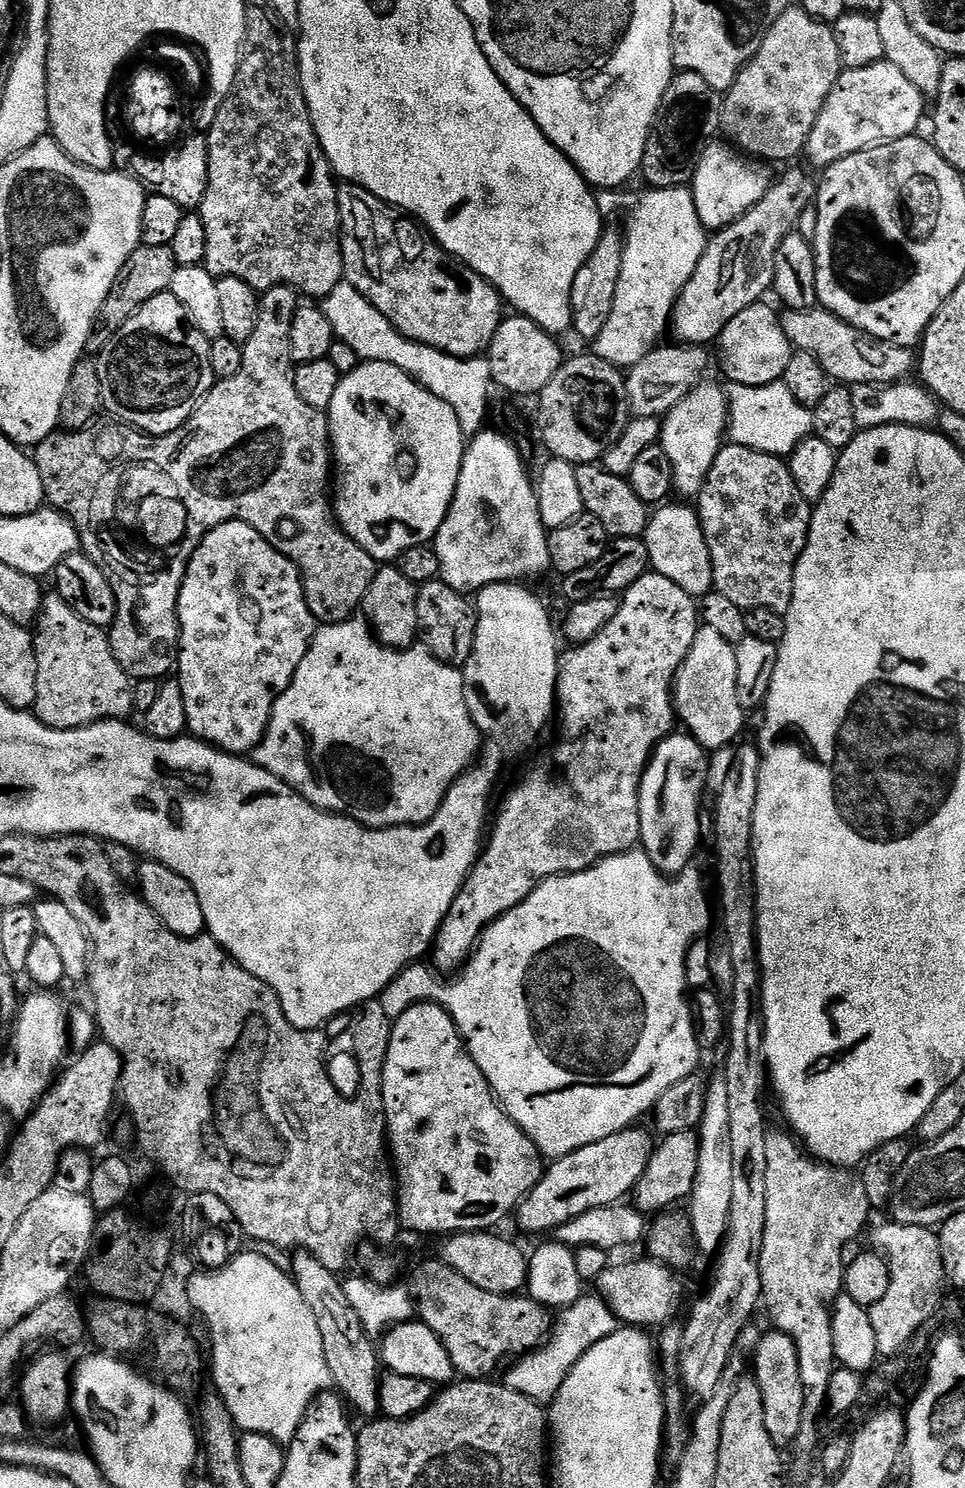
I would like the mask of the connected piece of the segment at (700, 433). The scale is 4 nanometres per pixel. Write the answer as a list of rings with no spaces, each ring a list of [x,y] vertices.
[[[702,382],[678,406],[668,411],[660,425],[659,446],[664,448],[666,457],[673,466],[673,489],[684,496],[699,497],[704,489],[704,480],[714,466],[720,449],[726,443],[728,431],[728,393],[716,384]]]

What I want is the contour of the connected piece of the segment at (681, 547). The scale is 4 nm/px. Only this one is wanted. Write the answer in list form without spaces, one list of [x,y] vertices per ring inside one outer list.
[[[678,504],[661,505],[649,517],[647,530],[643,534],[644,545],[647,546],[649,565],[655,572],[677,583],[679,587],[695,597],[703,598],[713,589],[713,562],[709,548],[706,546],[705,534],[701,528],[699,513],[692,507]]]

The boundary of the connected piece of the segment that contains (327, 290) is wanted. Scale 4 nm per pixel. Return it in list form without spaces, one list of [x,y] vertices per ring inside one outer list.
[[[249,3],[248,13],[246,14],[244,50],[240,54],[240,65],[238,66],[236,81],[232,87],[231,94],[225,98],[224,104],[214,118],[214,122],[207,129],[206,135],[209,145],[244,144],[244,148],[220,148],[217,152],[215,149],[215,159],[217,156],[222,163],[228,165],[225,168],[209,167],[208,182],[209,185],[214,186],[216,204],[205,202],[198,209],[202,226],[206,226],[206,258],[204,259],[203,267],[208,269],[208,273],[211,276],[217,278],[222,276],[242,278],[242,282],[246,282],[260,294],[285,284],[287,288],[299,290],[305,297],[307,297],[306,295],[317,296],[317,298],[329,296],[344,280],[344,255],[340,249],[340,207],[338,206],[338,198],[336,197],[338,180],[332,171],[331,162],[329,162],[322,150],[318,134],[314,130],[308,103],[300,85],[300,54],[297,37],[294,35],[293,29],[289,25],[284,24],[282,18],[278,18],[278,14],[273,8],[269,8],[267,3]]]

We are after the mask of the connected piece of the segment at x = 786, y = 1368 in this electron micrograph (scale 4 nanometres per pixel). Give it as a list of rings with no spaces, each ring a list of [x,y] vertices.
[[[768,1330],[760,1337],[760,1345],[754,1353],[754,1377],[762,1392],[762,1405],[765,1411],[766,1429],[770,1438],[780,1450],[800,1435],[804,1421],[804,1387],[798,1370],[798,1350],[794,1342],[784,1332]]]

